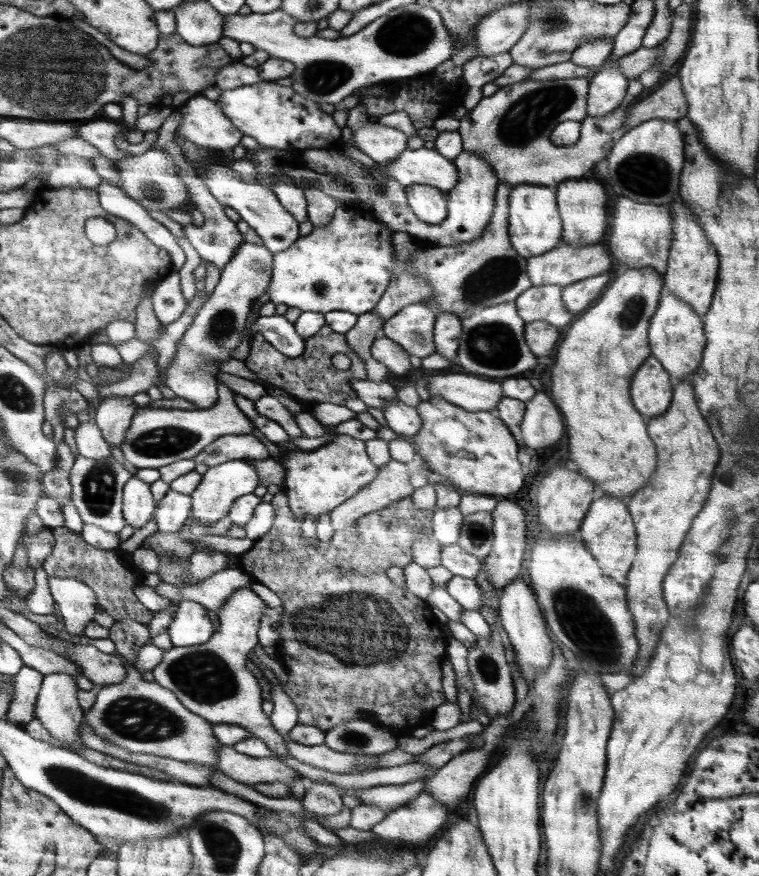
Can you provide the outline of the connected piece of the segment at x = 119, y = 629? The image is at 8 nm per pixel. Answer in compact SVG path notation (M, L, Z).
M134 619L117 620L109 628L108 638L114 642L115 652L128 664L133 664L138 651L151 640L147 624Z

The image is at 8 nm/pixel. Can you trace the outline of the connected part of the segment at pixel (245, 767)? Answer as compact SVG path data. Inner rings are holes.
M224 744L218 745L217 755L218 770L247 785L253 786L264 782L291 784L297 779L297 770L283 763L281 758L254 757L236 752L233 746Z

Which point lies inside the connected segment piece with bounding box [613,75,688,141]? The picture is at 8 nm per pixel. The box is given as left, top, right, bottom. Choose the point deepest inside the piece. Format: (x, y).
(668, 103)

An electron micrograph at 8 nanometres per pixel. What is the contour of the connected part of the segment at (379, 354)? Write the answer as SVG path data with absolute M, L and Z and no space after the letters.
M378 337L371 348L371 357L385 364L390 373L396 375L406 374L412 368L410 355L397 342L387 337Z

